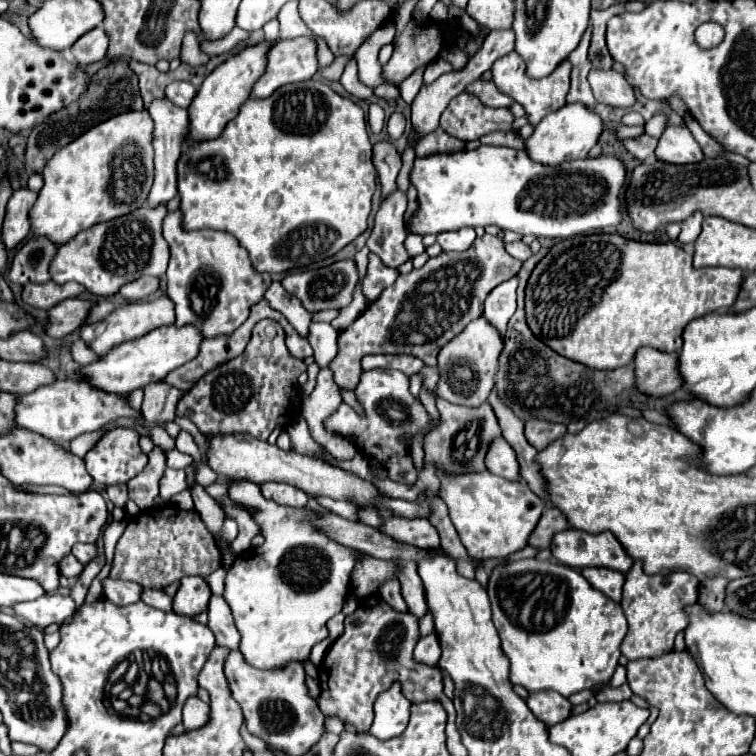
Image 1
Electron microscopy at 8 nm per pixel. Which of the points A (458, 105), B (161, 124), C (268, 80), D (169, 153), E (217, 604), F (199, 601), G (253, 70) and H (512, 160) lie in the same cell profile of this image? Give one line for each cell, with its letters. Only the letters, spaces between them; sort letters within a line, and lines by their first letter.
A
B D
C
E
F
G
H

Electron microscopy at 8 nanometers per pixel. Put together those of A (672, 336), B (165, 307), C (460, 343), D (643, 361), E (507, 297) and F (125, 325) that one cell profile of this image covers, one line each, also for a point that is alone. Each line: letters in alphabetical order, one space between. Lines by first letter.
A
B F
C
D
E

